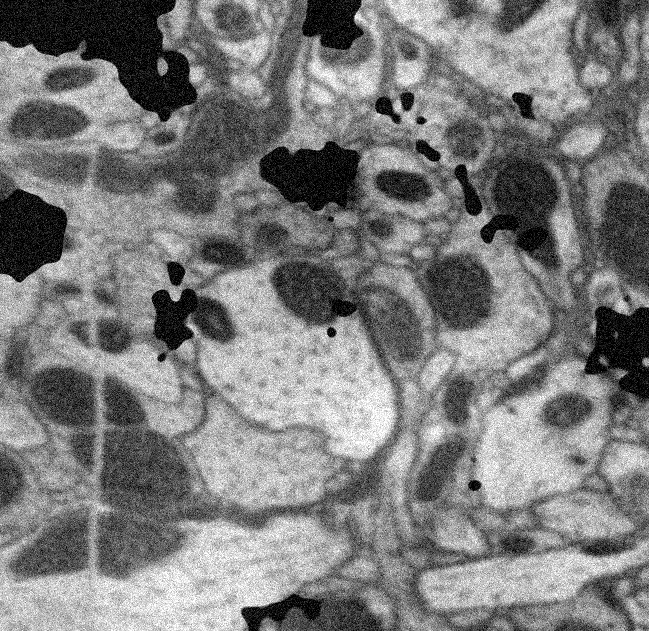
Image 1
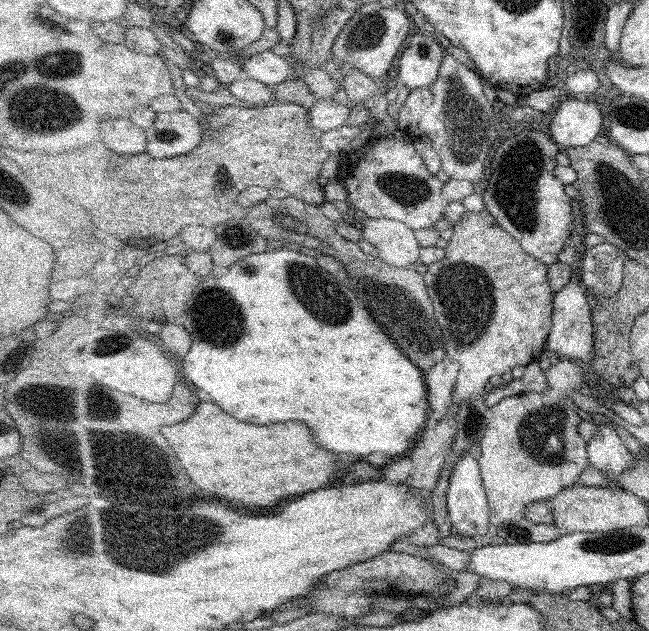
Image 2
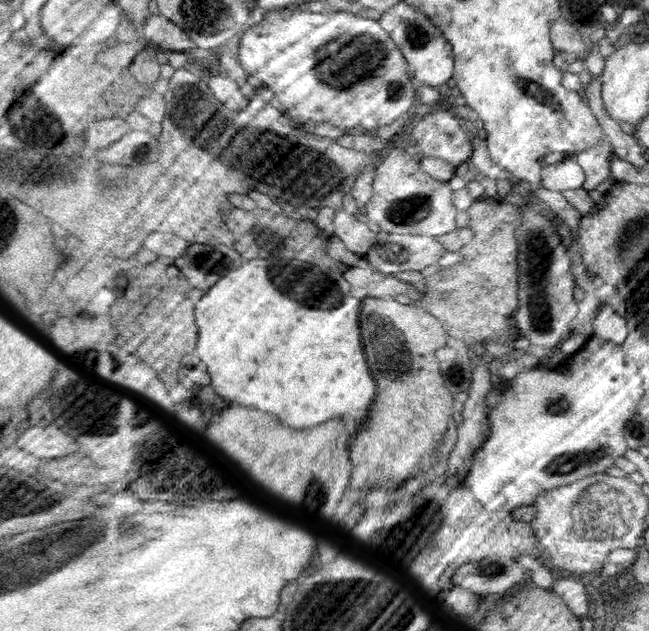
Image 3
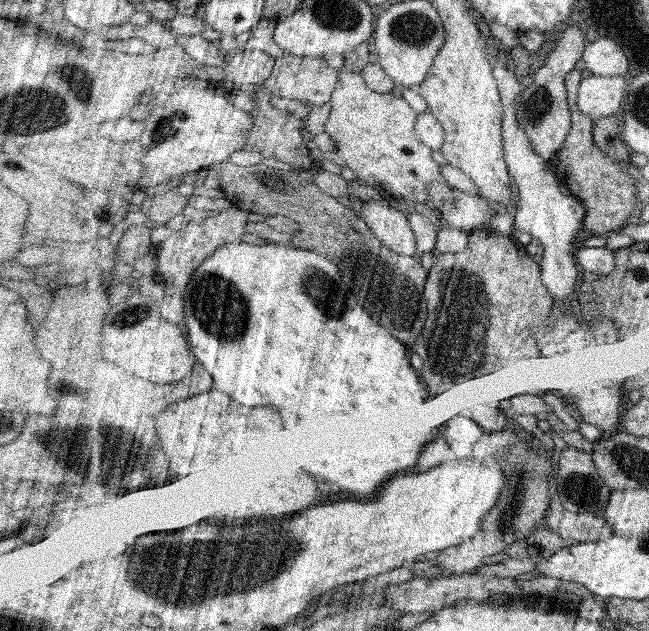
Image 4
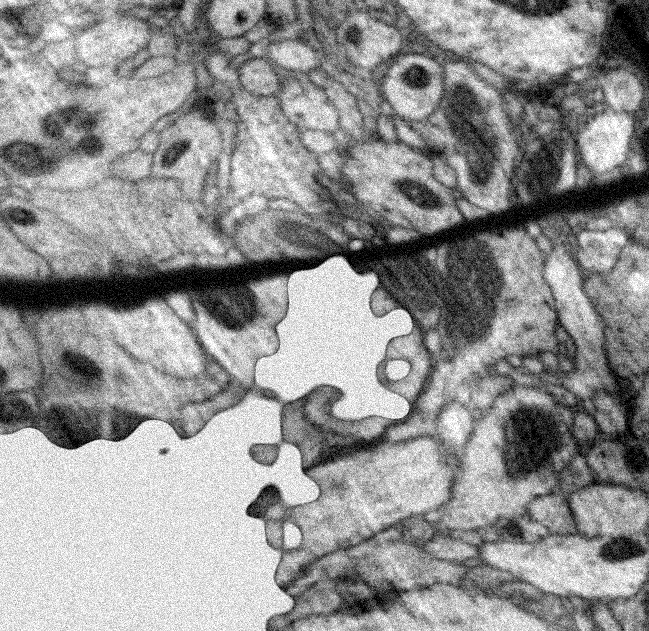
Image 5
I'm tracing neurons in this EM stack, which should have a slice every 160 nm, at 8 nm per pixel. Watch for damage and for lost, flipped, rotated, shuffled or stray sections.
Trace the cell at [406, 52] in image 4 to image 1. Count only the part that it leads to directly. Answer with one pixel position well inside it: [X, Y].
[412, 60]

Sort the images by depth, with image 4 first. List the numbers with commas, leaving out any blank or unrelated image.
4, 5, 2, 1, 3

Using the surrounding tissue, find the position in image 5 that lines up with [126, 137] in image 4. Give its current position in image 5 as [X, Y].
[135, 178]

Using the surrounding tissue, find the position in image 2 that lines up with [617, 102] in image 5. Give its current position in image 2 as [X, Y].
[583, 86]

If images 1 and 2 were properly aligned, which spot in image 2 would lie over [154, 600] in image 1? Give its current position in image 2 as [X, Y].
[161, 590]

